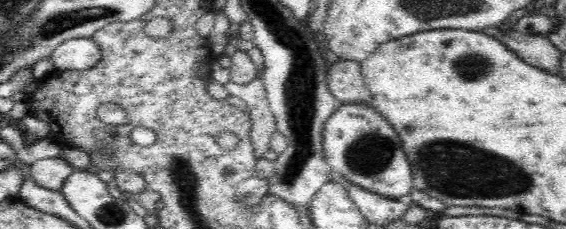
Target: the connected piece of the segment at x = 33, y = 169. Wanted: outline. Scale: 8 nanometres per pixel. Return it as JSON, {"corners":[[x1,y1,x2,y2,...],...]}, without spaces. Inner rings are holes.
{"corners":[[46,158,35,161,29,167,30,175,40,187,50,191,61,191,63,183,77,171,71,164,60,158]]}

